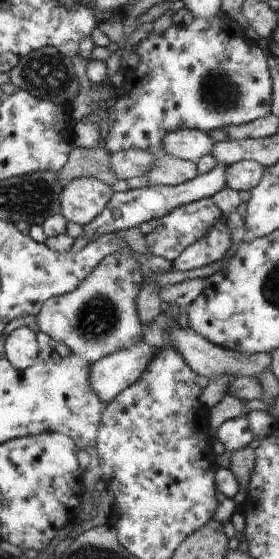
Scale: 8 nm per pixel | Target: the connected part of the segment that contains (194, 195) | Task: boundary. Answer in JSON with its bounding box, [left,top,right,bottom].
[82,164,226,237]

